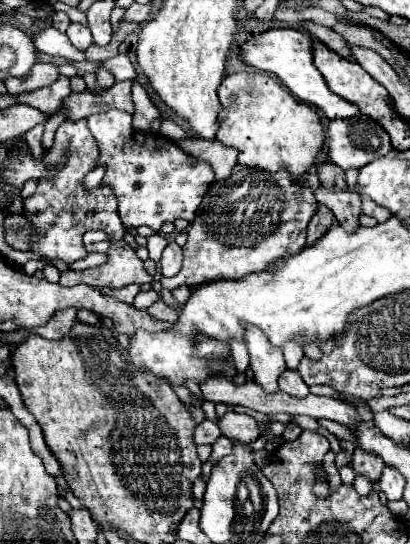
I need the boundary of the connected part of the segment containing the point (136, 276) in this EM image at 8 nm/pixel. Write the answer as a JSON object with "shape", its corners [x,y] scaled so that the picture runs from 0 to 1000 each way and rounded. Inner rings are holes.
{"shape":[[[307,443],[273,447],[273,458],[263,461],[263,480],[244,491],[210,494],[210,498],[156,498],[146,506],[146,520],[156,528],[176,528],[190,520],[210,520],[224,528],[307,528],[317,520],[366,520],[371,506],[356,502],[346,476],[327,469],[317,450]]]}

